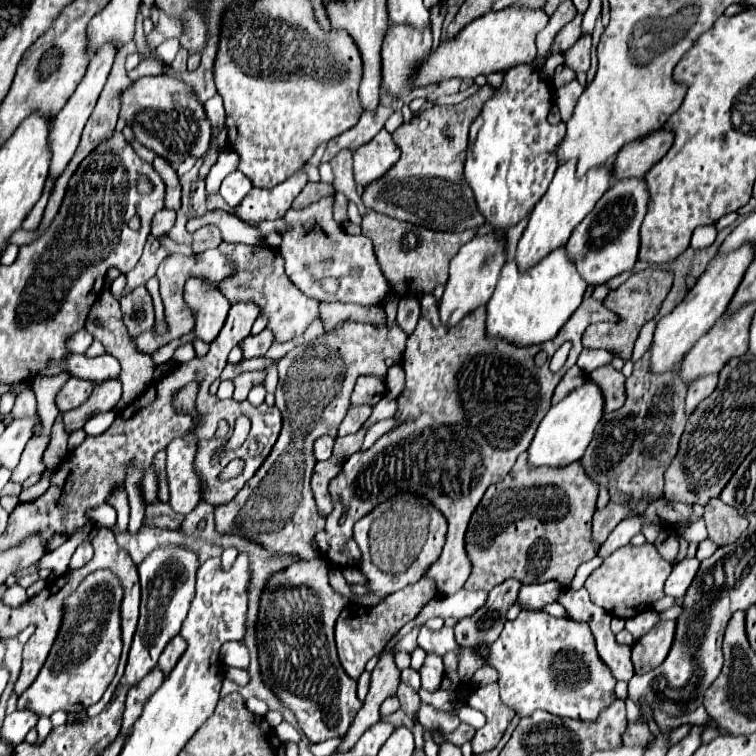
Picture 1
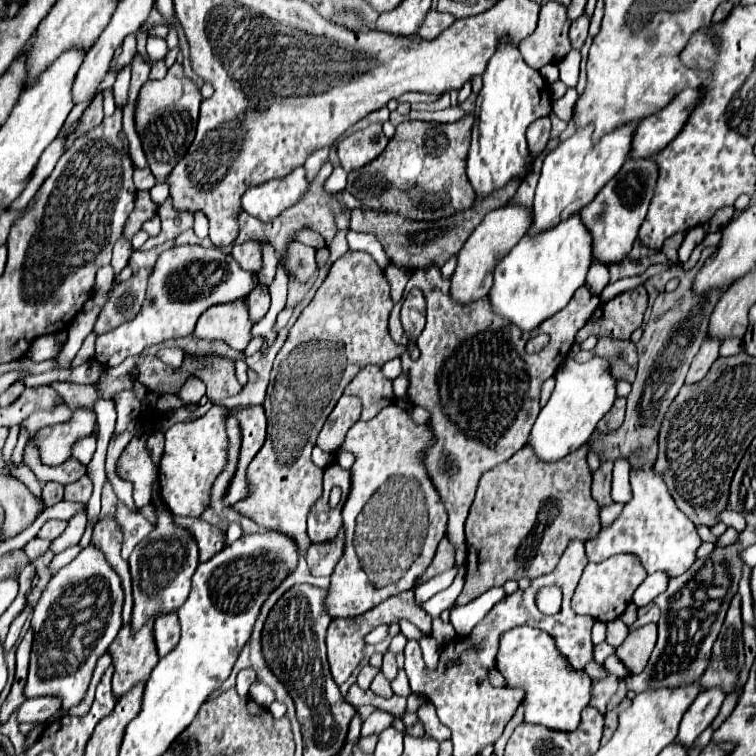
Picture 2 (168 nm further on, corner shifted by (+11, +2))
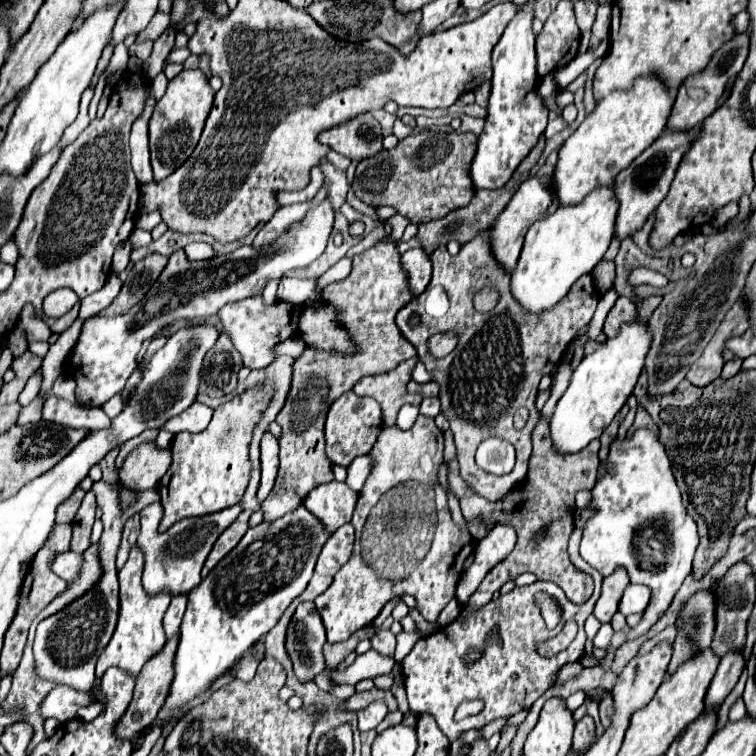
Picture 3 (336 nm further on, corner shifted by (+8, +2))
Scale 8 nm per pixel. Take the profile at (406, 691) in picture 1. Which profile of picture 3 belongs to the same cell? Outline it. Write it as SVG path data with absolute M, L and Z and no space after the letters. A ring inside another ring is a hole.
M378 629L370 641L372 641L372 649L376 649L378 653L382 653L382 655L394 655L396 637L394 637L392 631Z

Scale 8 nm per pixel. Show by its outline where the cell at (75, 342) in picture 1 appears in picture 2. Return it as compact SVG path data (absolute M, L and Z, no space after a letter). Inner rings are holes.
M45 335L45 337L37 337L33 341L33 345L29 347L27 357L31 361L45 361L45 359L57 359L63 351L63 345L57 341L55 335Z

